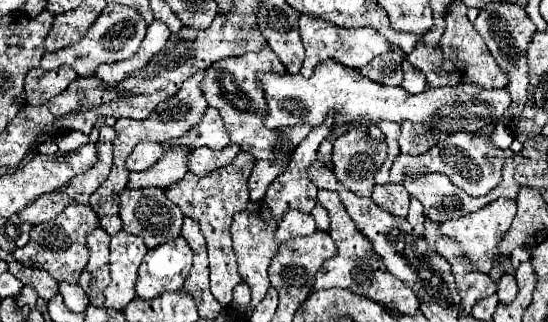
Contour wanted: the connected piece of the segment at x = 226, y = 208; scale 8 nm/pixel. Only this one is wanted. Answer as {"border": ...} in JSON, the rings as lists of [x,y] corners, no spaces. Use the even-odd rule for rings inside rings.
{"border":[[[240,152],[238,158],[234,158],[230,166],[222,166],[222,170],[214,170],[206,176],[196,176],[188,172],[176,186],[166,188],[168,200],[180,206],[184,216],[194,218],[202,228],[202,234],[206,238],[206,248],[208,248],[208,262],[210,262],[210,290],[222,306],[228,306],[232,302],[232,290],[242,280],[232,250],[230,226],[234,214],[242,212],[250,200],[248,178],[252,174],[254,162],[256,160],[250,152]]]}

